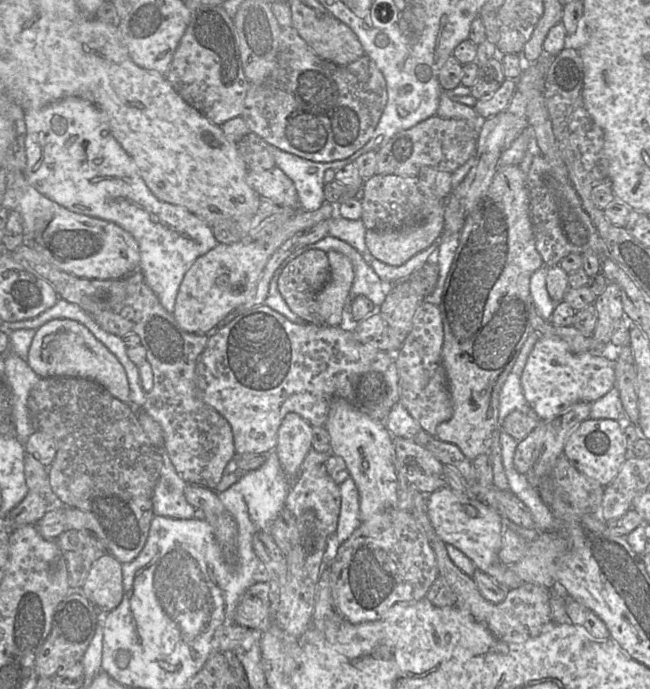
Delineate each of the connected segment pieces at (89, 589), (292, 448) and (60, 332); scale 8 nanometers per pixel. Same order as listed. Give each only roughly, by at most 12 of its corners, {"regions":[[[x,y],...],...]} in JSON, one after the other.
{"regions":[[[109,553],[92,564],[81,589],[100,611],[123,598],[122,564]],[[299,414],[283,419],[276,454],[289,489],[312,448],[312,426]],[[84,325],[39,327],[26,361],[40,379],[90,379],[130,402],[125,369]]]}

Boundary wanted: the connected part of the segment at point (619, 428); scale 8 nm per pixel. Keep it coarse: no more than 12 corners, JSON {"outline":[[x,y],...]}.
{"outline":[[586,419],[563,456],[605,487],[627,459],[623,424]]}

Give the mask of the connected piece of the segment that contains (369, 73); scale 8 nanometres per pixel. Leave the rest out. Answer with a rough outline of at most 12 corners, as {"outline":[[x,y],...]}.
{"outline":[[282,27],[241,117],[306,160],[349,158],[385,109],[364,54],[324,60]]}

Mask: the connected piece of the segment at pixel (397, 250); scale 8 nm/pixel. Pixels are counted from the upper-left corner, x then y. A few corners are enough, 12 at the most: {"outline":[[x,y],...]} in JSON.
{"outline":[[444,201],[423,223],[367,230],[369,254],[400,266],[438,241]]}

